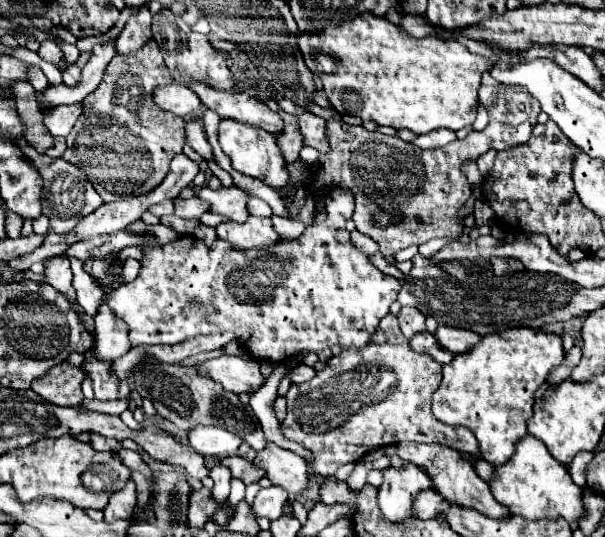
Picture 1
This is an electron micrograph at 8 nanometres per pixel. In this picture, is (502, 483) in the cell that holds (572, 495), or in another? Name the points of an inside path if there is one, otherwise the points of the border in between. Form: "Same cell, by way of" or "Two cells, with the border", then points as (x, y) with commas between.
Same cell, by way of (539, 489), (532, 494), (514, 483)

